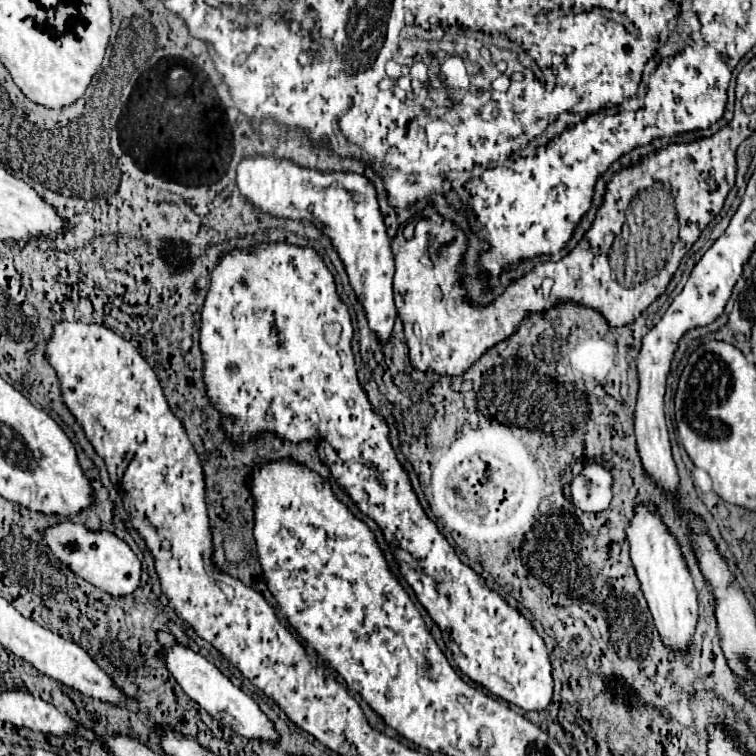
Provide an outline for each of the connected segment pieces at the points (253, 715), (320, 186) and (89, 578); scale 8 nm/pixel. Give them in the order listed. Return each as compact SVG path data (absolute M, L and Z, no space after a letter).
M158 632L158 642L164 650L166 668L174 676L174 680L182 686L182 690L198 702L214 720L218 720L224 726L230 726L240 736L246 738L260 738L260 740L278 740L278 732L274 730L272 722L266 718L266 714L258 708L258 704L244 694L240 688L236 688L212 662L208 662L202 654L194 652L192 648L176 642L176 638L170 632Z
M274 154L244 158L236 168L236 182L244 198L264 212L282 218L308 220L328 234L346 266L350 284L366 310L370 328L386 342L396 320L392 296L394 258L374 184L356 172L320 172L302 168L288 158L278 158Z
M62 520L54 526L44 528L42 538L60 564L68 566L76 576L112 596L128 596L140 584L140 560L130 550L130 546L124 540L116 538L110 530L88 530L84 524L78 524L74 520Z

